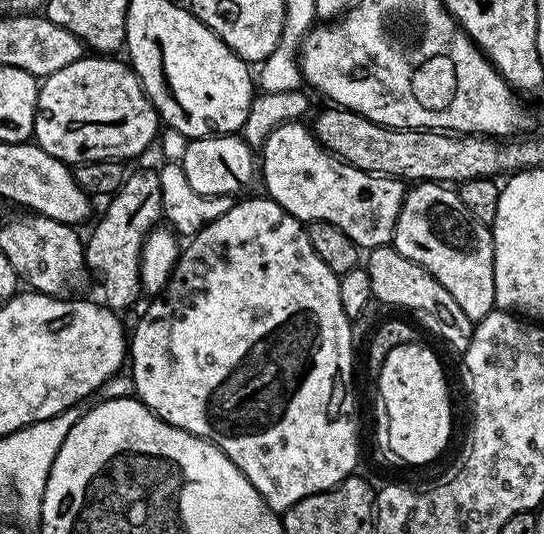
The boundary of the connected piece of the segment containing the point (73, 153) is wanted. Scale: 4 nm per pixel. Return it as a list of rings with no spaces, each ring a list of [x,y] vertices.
[[[86,56],[79,60],[75,60],[75,64],[67,64],[67,68],[59,68],[59,72],[50,74],[48,78],[40,83],[37,110],[34,112],[34,130],[32,137],[35,139],[36,145],[43,148],[43,152],[55,156],[61,162],[66,164],[101,162],[105,158],[114,160],[126,160],[125,158],[136,159],[158,141],[159,119],[156,108],[151,104],[151,100],[148,96],[145,95],[145,90],[141,86],[141,81],[137,79],[137,74],[128,61],[122,60],[122,62],[120,62],[120,60],[117,59],[117,56]]]

